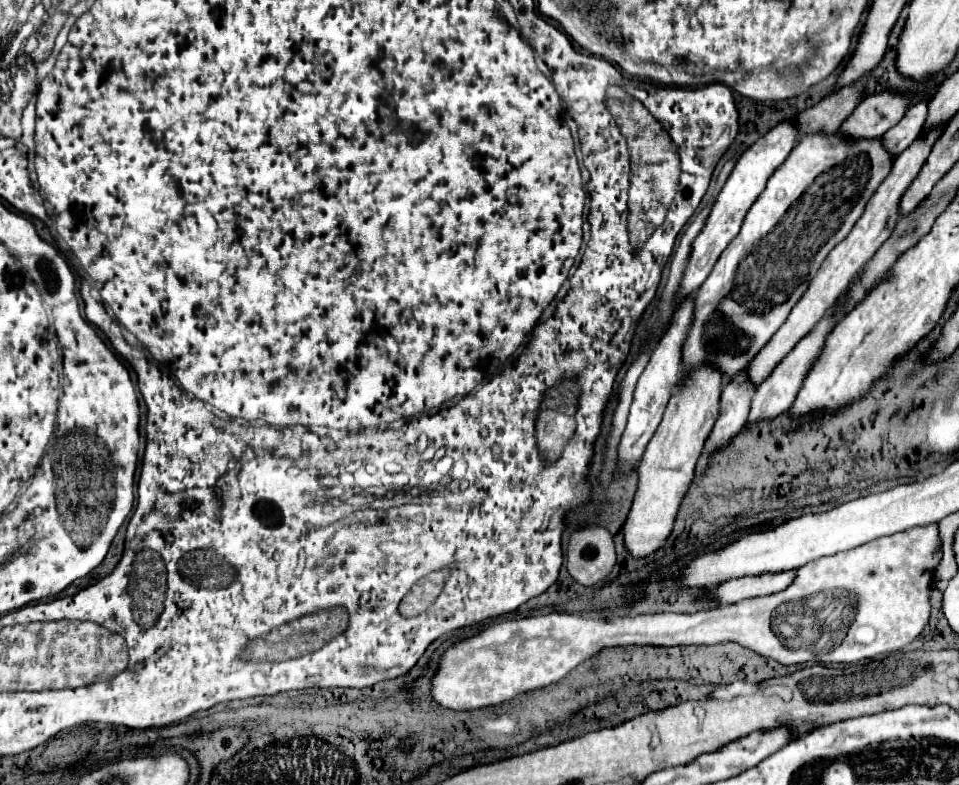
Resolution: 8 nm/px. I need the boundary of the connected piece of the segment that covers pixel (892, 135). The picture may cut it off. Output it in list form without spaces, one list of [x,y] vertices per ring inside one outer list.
[[[927,99],[919,101],[917,105],[913,105],[911,109],[907,109],[905,117],[901,119],[901,123],[897,123],[895,127],[891,127],[883,137],[881,143],[883,147],[895,157],[901,151],[905,151],[905,147],[909,147],[921,133],[921,127],[925,123],[927,117]]]

